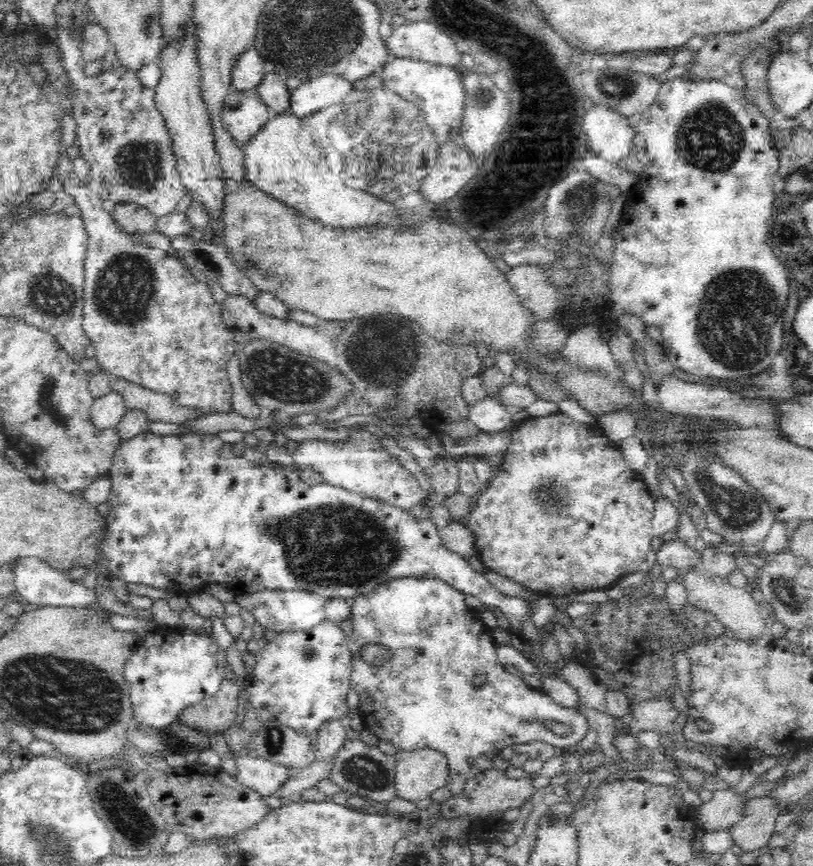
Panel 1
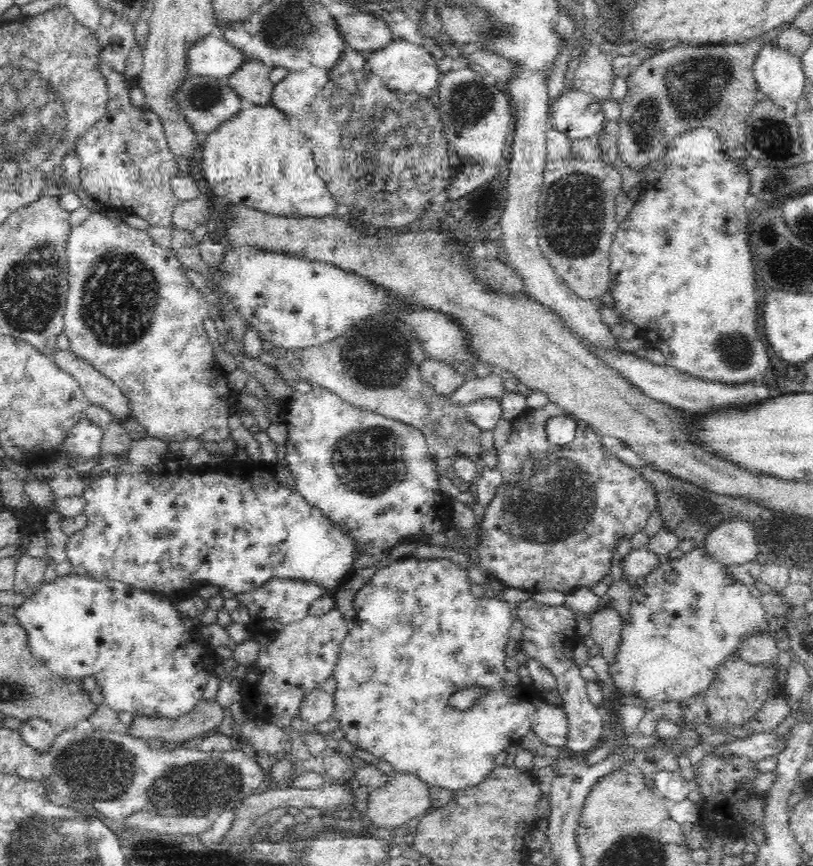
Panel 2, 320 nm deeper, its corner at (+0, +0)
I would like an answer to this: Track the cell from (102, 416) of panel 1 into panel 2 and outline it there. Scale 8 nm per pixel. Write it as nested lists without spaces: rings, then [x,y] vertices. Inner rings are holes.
[[[85,416],[68,432],[66,447],[73,454],[82,456],[87,462],[92,462],[102,454],[101,444],[104,432],[105,429],[100,428],[100,425],[96,425]]]

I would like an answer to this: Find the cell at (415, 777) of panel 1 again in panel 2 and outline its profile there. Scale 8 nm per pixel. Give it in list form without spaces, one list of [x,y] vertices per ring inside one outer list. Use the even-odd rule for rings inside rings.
[[[396,769],[388,774],[383,787],[368,792],[368,809],[366,817],[379,829],[395,829],[408,823],[413,818],[425,815],[432,810],[430,785],[416,773],[400,772]]]

